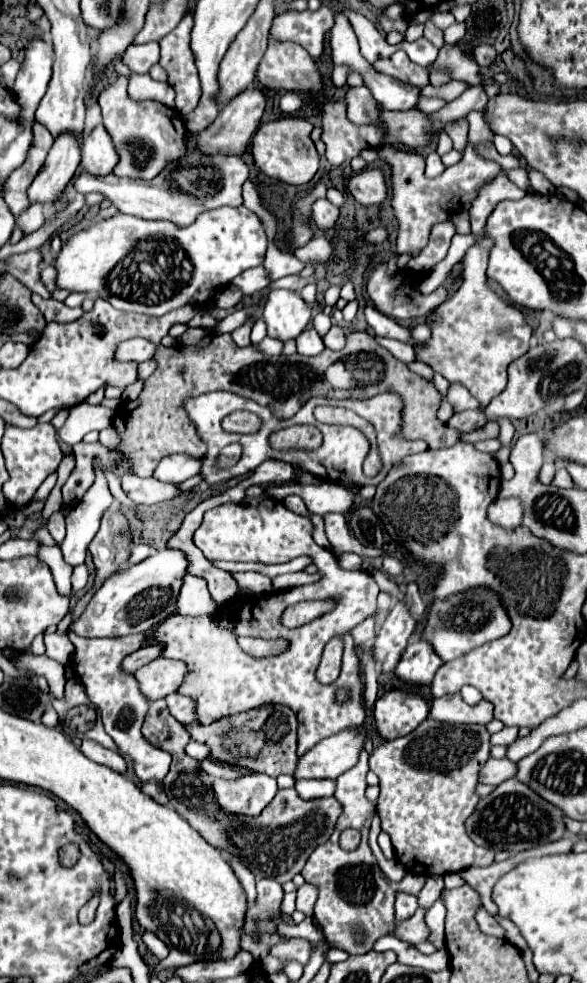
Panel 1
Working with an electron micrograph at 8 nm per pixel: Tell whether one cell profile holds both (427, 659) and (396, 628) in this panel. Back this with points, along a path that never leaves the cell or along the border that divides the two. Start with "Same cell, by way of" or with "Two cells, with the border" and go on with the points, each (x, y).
Two cells, with the border (393, 672), (395, 671), (396, 665), (398, 665), (398, 663), (400, 662), (401, 654), (404, 654), (404, 651), (406, 650), (406, 647), (409, 644)

